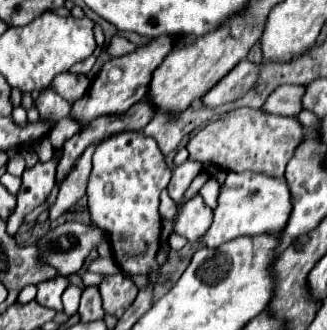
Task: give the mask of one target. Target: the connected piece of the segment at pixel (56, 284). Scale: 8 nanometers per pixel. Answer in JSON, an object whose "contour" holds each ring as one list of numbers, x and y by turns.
{"contour":[[63,275,51,279,51,281,45,281,45,283,39,283,37,285,37,303,43,305,43,307,49,307,49,309,55,309,57,313,61,313,61,295,63,291,67,289,67,279]]}

